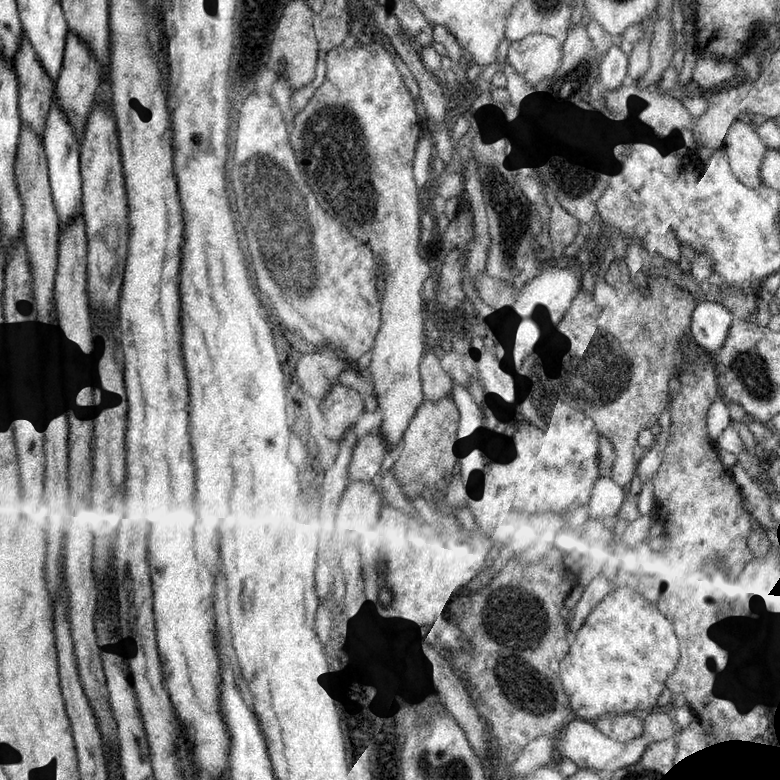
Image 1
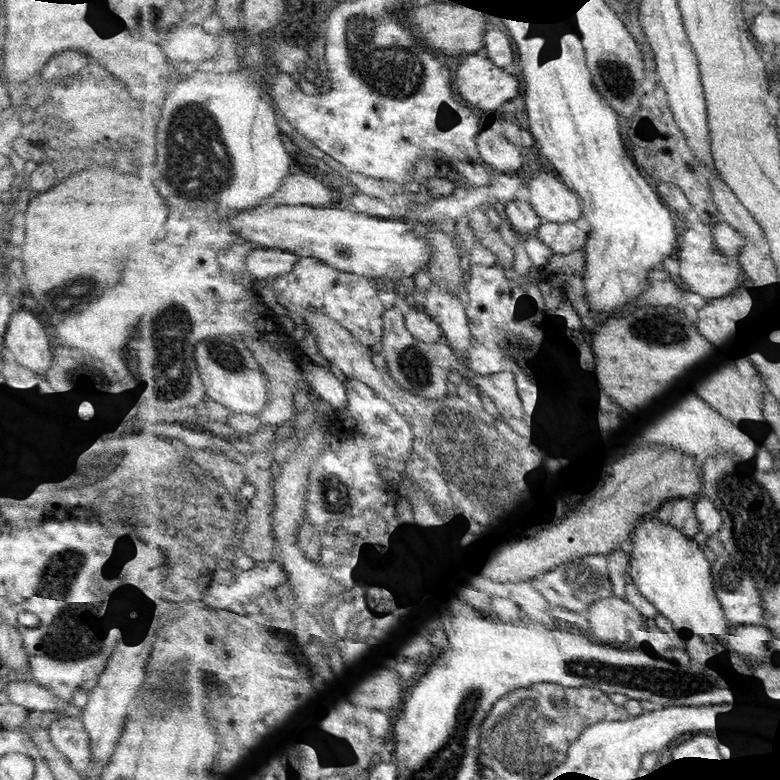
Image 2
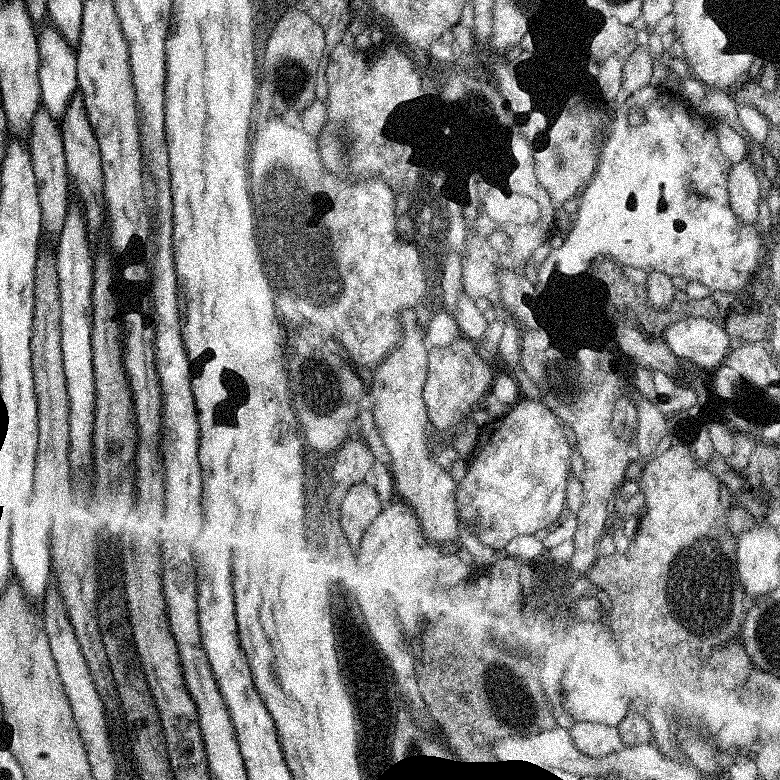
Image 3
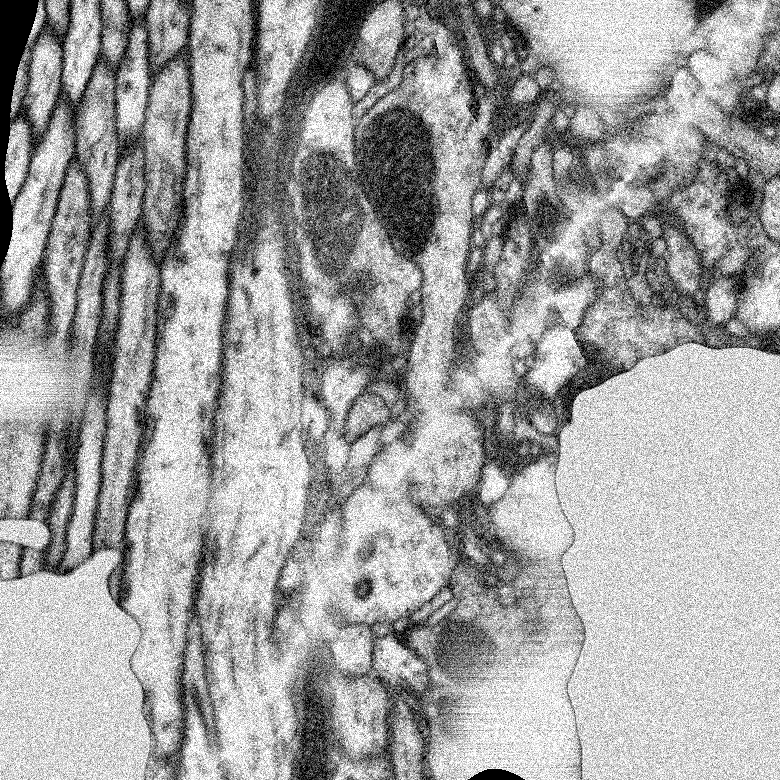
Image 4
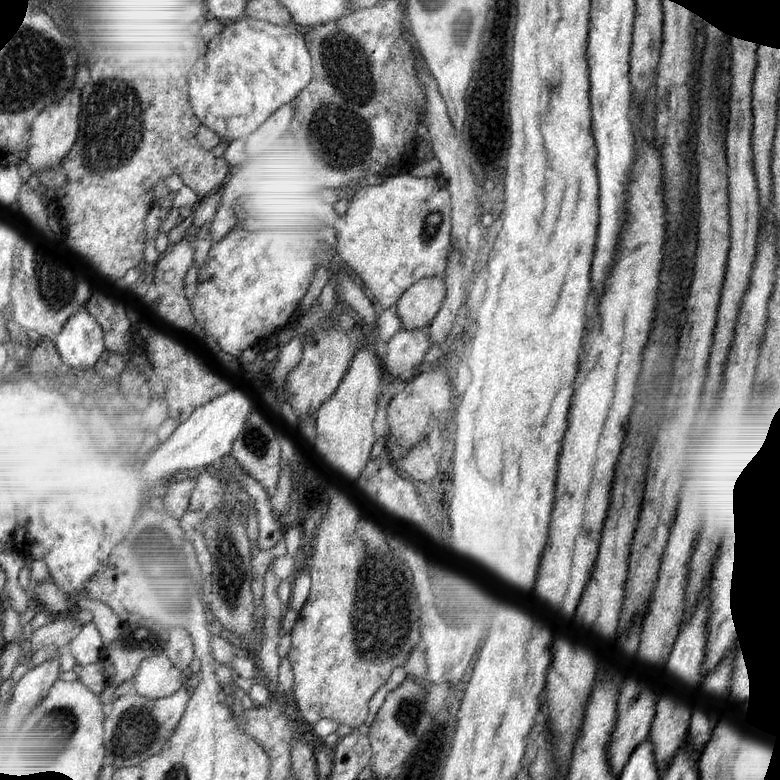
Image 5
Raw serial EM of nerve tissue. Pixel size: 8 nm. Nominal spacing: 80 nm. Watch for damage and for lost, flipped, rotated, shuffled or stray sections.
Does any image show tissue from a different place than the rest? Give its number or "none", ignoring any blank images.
2

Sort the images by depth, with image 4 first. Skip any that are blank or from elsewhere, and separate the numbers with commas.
4, 1, 5, 3

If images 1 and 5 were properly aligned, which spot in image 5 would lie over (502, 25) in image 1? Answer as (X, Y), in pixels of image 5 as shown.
(182, 716)

